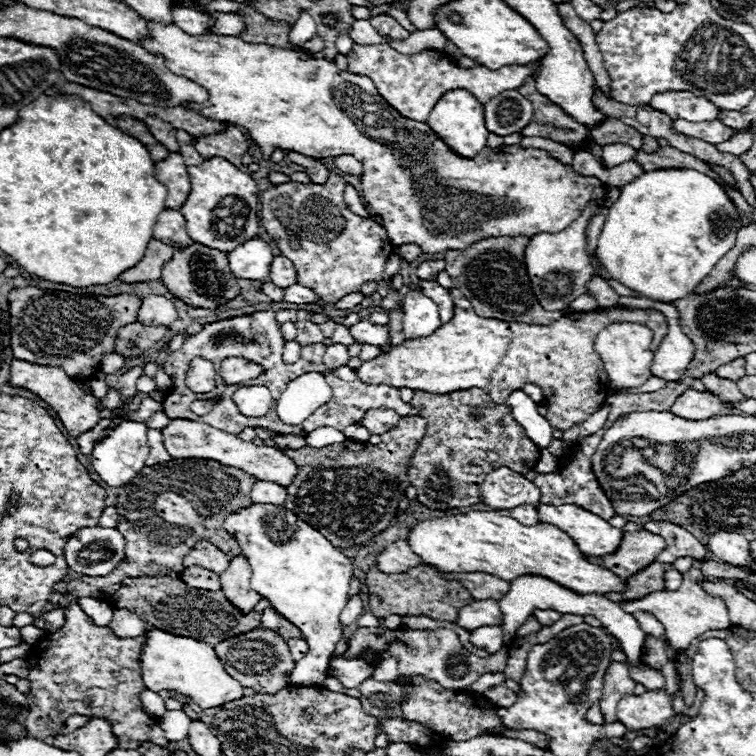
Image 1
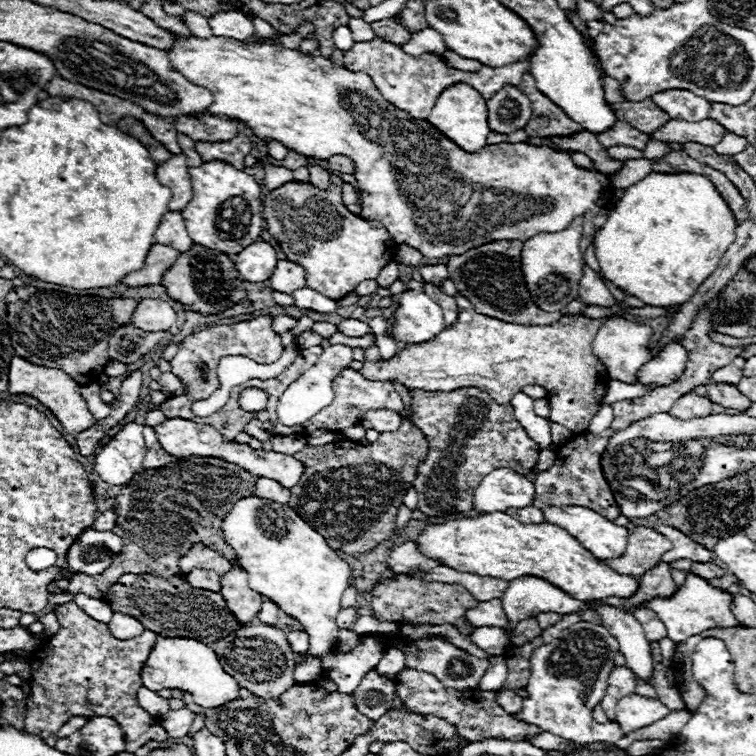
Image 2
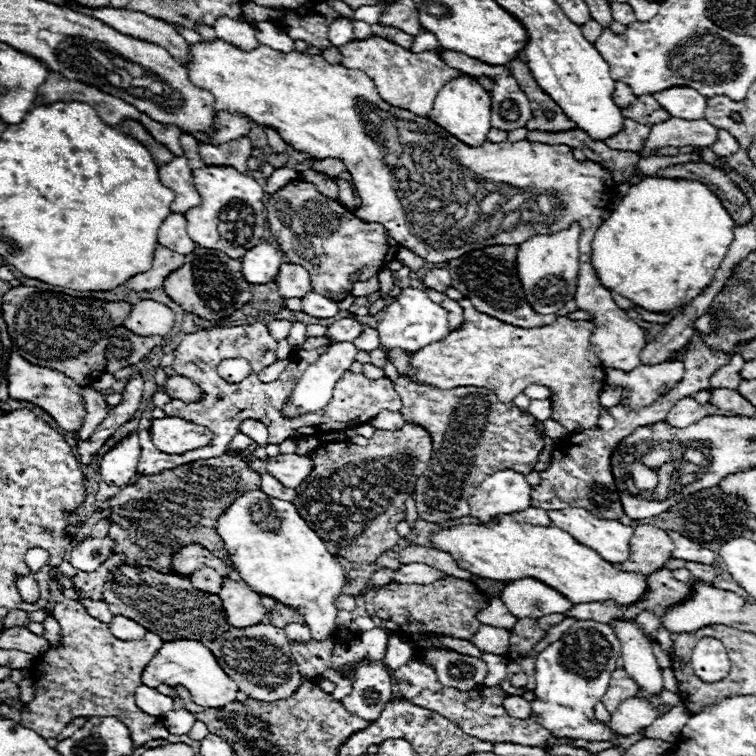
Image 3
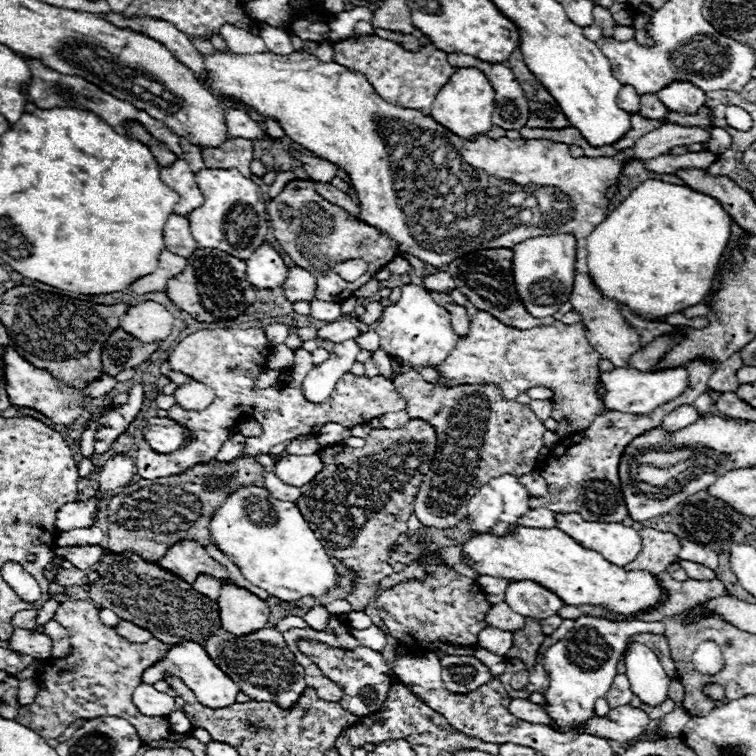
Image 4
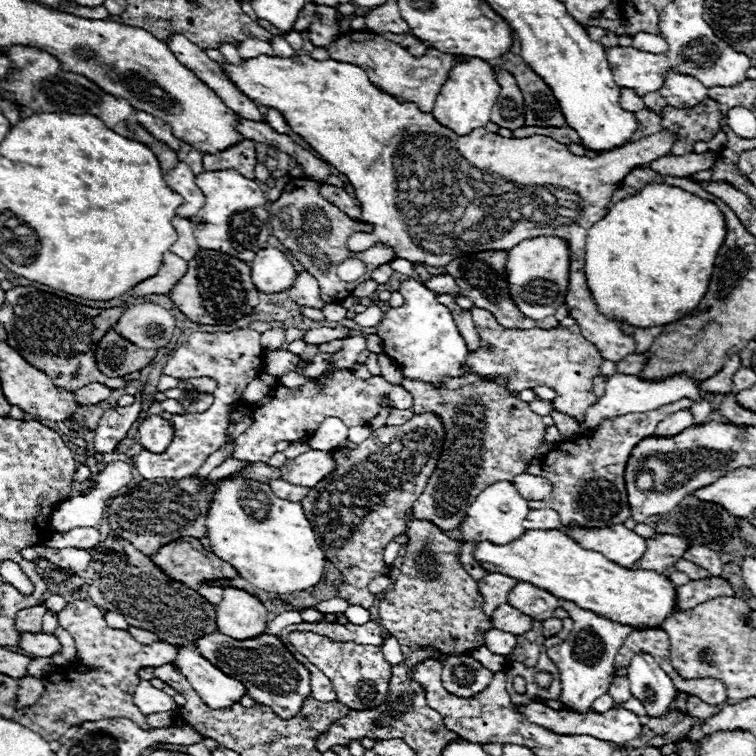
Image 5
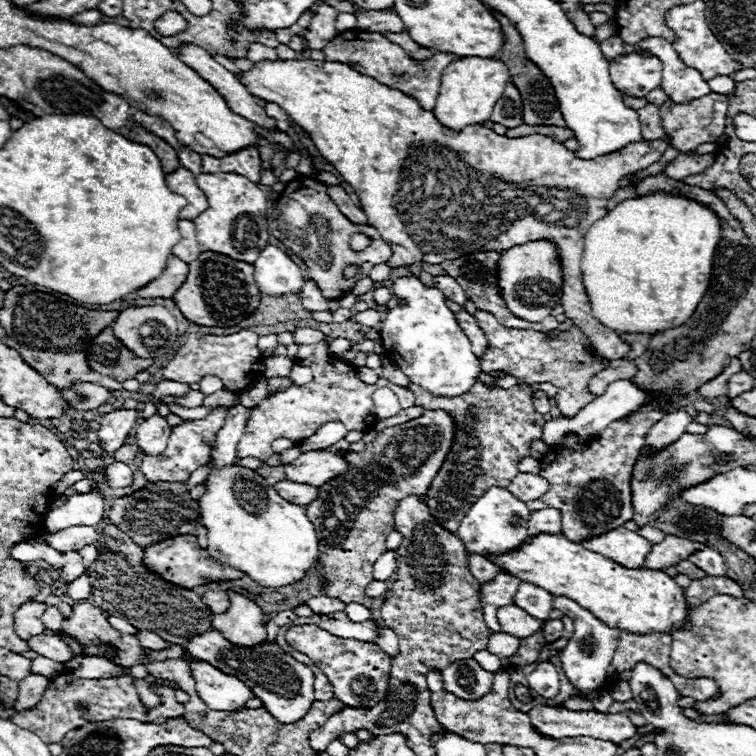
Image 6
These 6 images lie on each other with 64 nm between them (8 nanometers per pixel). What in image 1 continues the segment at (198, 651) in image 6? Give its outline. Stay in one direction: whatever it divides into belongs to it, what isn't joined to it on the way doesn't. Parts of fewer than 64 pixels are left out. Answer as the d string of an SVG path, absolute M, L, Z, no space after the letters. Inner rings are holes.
M260 628L260 630L250 630L246 634L222 640L220 644L214 646L224 670L234 676L234 680L242 682L244 688L252 688L254 692L264 692L264 694L276 694L278 690L286 688L290 684L290 670L294 670L294 660L290 656L288 644L286 640L268 630L268 628Z

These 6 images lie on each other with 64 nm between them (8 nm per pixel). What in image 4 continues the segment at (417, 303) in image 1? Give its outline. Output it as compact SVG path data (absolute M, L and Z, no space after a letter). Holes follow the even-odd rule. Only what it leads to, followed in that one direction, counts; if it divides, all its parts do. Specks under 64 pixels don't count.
M416 284L402 286L400 302L384 308L376 332L380 336L380 348L388 356L396 356L414 368L438 368L438 364L442 364L458 344L458 334L450 324L450 312L438 306L426 288Z

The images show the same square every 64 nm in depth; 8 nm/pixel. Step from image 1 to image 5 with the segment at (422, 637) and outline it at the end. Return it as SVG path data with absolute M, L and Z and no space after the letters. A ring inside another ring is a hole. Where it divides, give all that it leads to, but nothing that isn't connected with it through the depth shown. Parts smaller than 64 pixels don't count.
M454 656L444 660L442 684L450 694L458 694L460 698L472 698L486 690L492 682L492 672L486 670L472 656Z

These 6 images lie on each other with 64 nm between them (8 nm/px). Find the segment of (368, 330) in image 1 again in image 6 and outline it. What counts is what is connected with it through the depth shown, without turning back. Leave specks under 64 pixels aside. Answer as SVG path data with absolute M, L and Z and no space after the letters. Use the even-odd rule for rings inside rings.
M298 328L294 330L294 342L296 344L316 344L320 340L324 340L326 336L320 330L312 330L312 328Z

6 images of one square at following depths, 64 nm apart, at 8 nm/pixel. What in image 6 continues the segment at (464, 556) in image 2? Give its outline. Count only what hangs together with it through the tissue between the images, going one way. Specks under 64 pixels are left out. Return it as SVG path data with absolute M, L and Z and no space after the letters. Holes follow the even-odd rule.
M540 534L518 552L494 556L490 560L520 580L578 602L598 620L628 634L672 634L674 630L684 628L690 612L684 588L678 586L664 570L624 568L602 554L566 540L562 534Z

